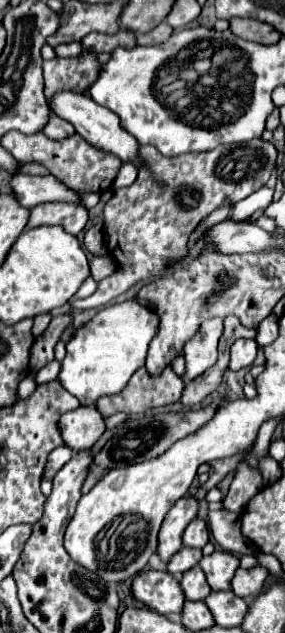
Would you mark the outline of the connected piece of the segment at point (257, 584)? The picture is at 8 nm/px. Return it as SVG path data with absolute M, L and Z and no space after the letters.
M255 566L255 568L249 568L249 570L243 570L239 568L233 576L233 582L231 582L231 590L239 596L239 598L251 598L251 596L257 596L261 590L263 590L263 584L267 580L269 572L263 568L263 566Z

